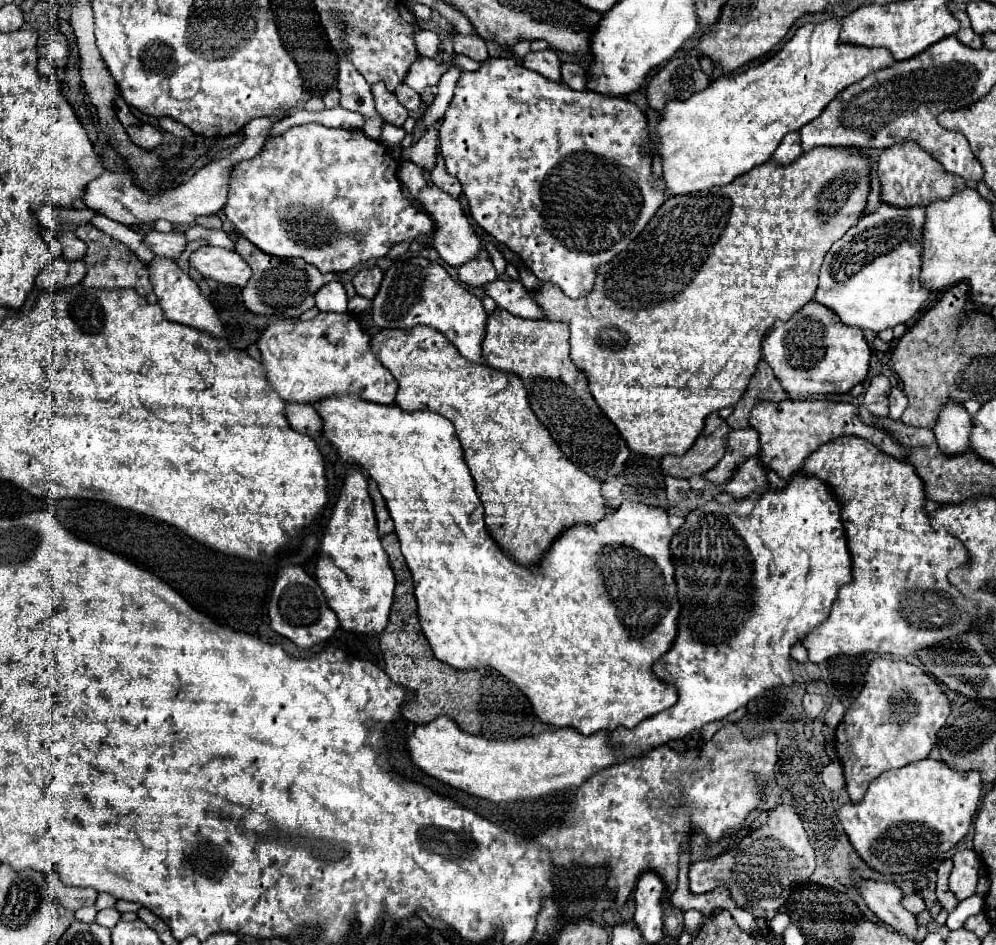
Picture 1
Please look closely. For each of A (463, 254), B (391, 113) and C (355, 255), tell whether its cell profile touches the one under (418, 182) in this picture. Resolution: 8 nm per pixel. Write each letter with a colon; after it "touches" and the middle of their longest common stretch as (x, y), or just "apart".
A: touches (420, 190)
B: apart
C: touches (397, 174)

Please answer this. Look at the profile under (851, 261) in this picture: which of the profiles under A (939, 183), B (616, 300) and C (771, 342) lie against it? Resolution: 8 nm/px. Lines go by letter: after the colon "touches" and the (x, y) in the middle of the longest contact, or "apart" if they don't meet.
A: touches (904, 207)
B: touches (827, 253)
C: touches (837, 314)

